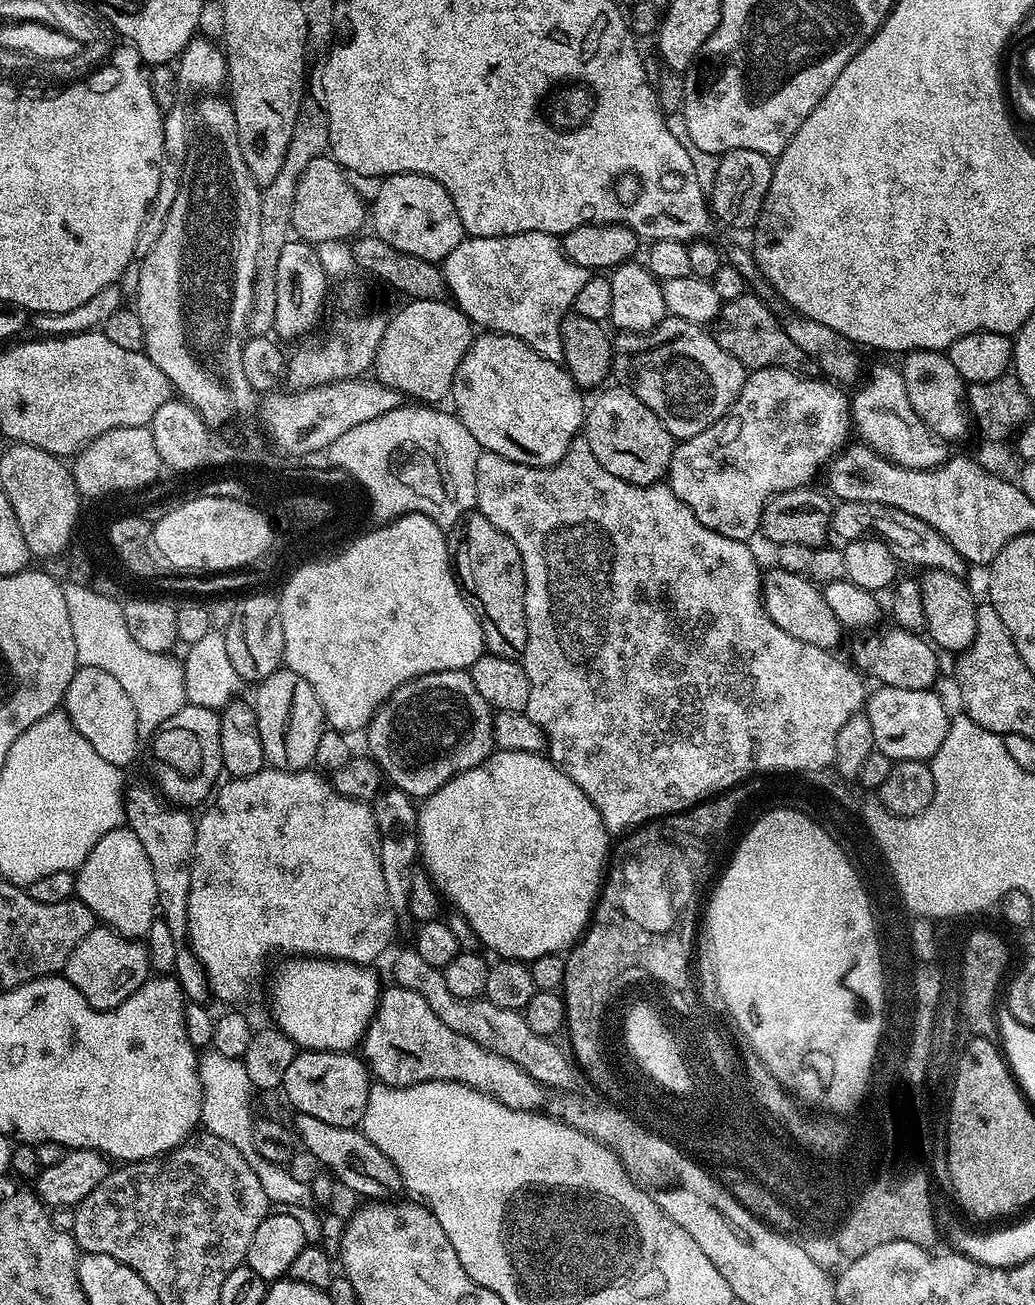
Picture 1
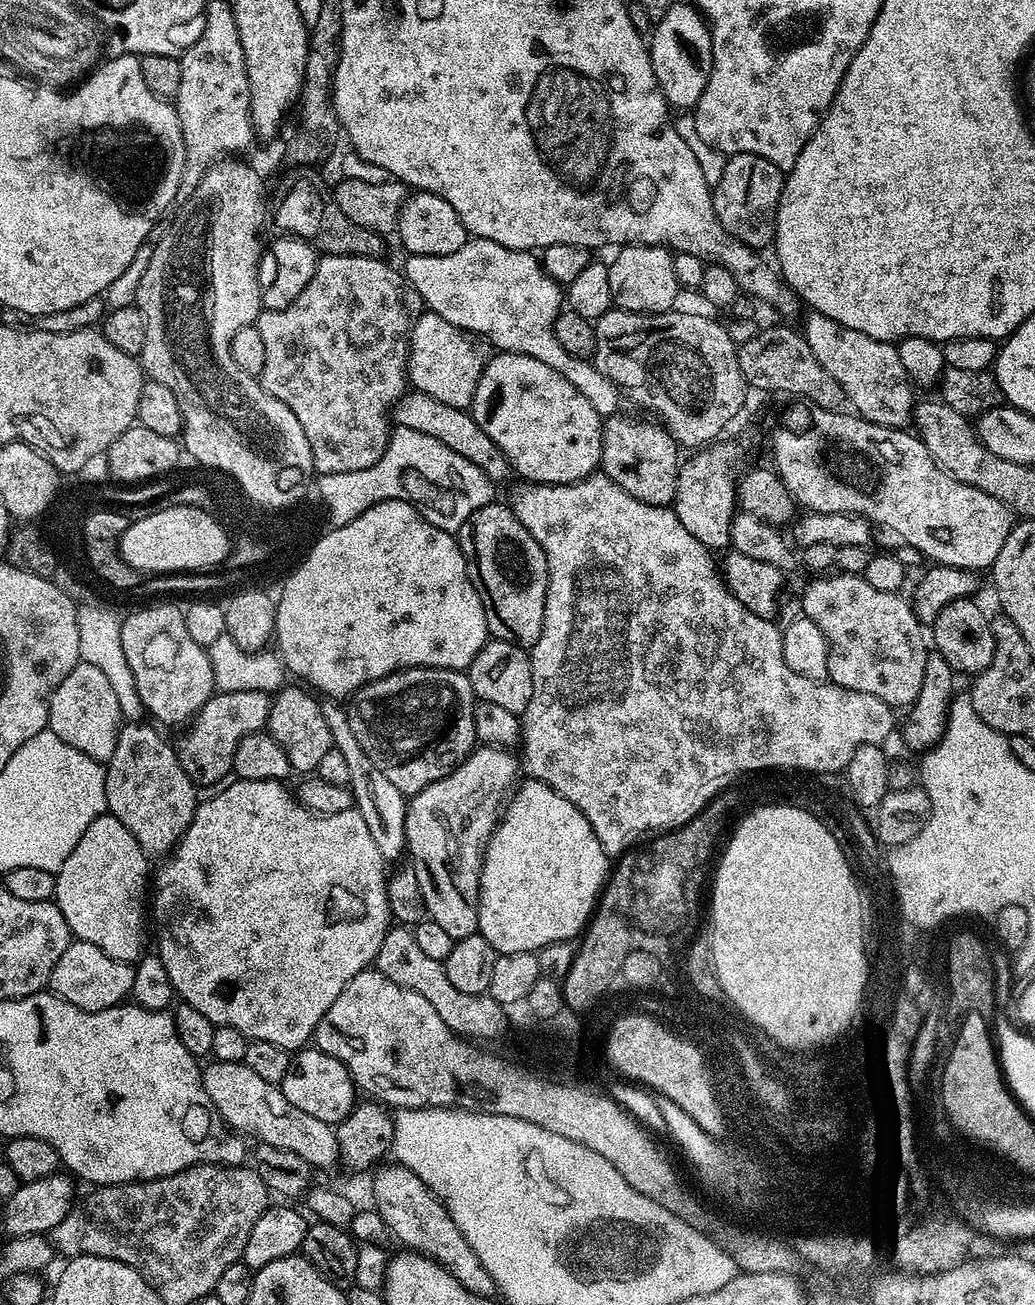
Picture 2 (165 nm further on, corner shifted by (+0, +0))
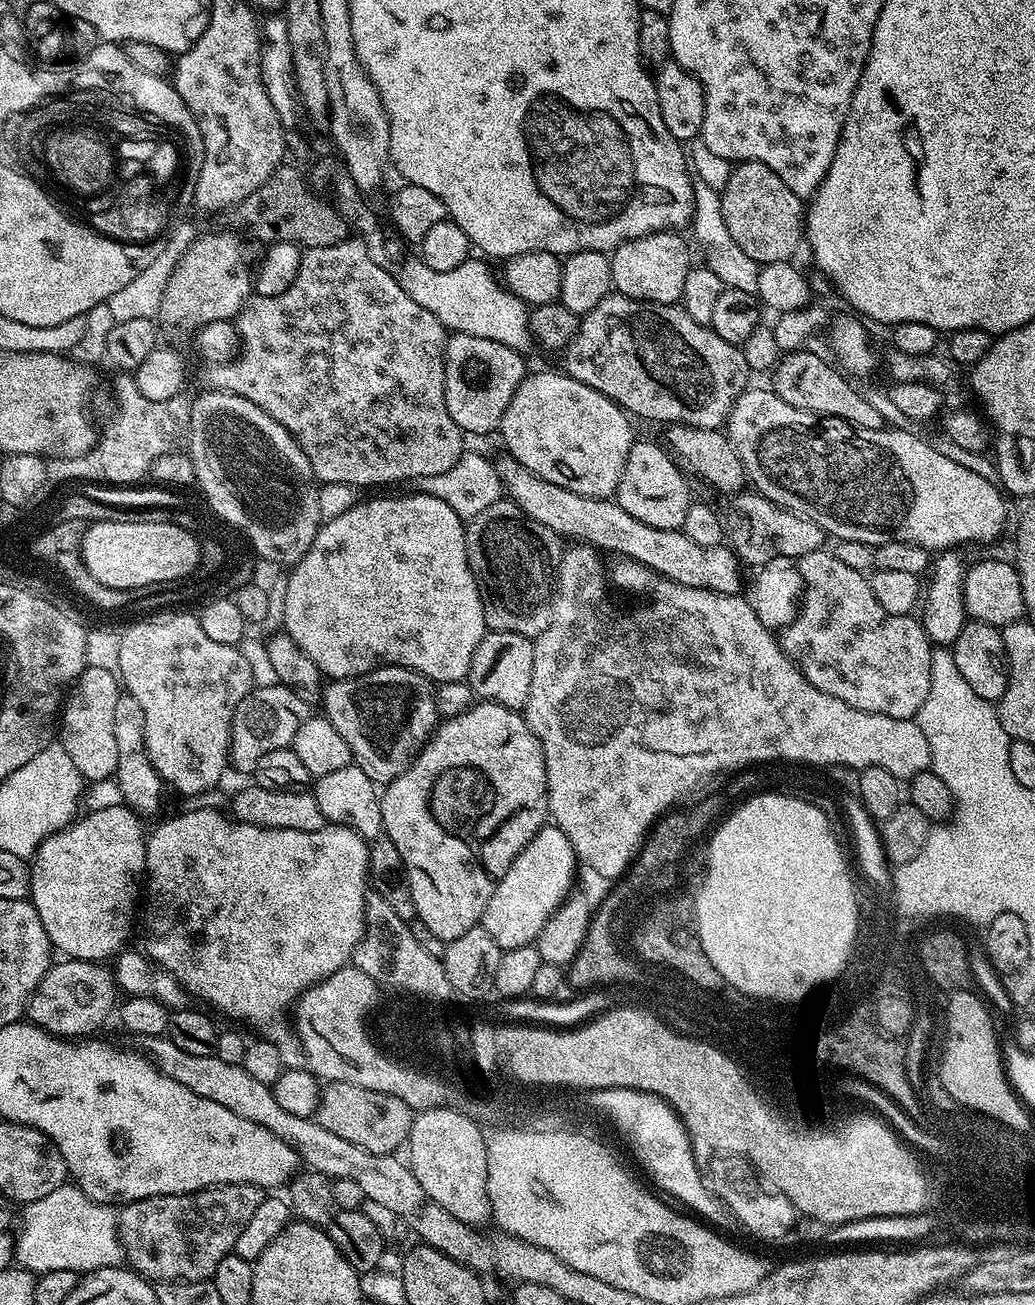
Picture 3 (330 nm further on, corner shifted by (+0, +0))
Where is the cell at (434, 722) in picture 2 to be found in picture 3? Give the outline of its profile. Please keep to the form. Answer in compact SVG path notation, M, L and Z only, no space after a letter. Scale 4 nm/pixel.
M375 668L361 676L332 680L323 689L323 702L323 715L332 723L334 730L338 730L342 738L346 738L346 746L350 746L354 763L366 770L366 774L377 786L388 785L415 762L416 755L431 741L433 732L442 720L440 711L436 709L436 688L433 681L410 668Z

